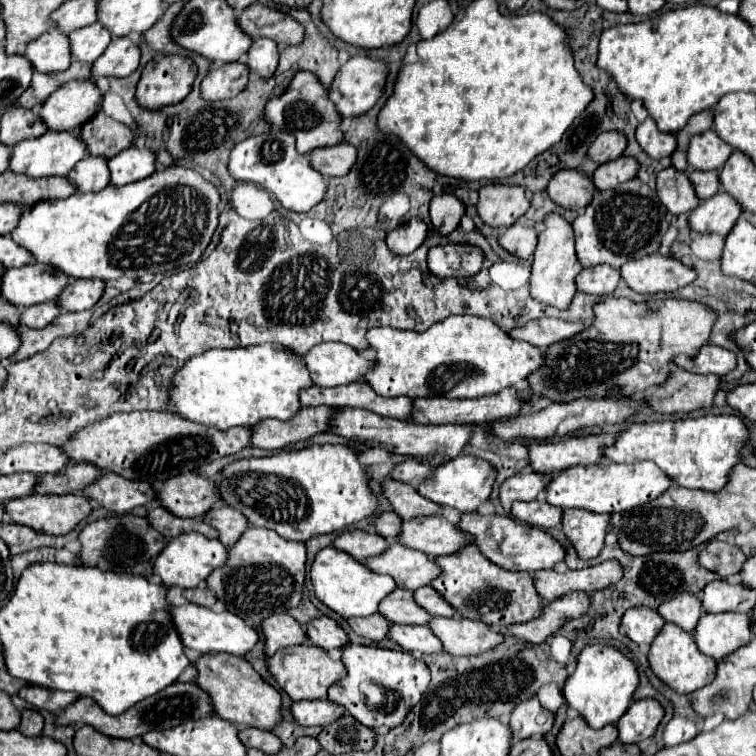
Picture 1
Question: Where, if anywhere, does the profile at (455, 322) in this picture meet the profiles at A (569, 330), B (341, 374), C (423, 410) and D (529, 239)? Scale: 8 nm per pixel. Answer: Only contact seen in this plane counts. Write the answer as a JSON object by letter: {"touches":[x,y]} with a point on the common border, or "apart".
{"A":{"touches":[523,341]},"B":{"touches":[368,370]},"C":{"touches":[462,397]},"D":"apart"}

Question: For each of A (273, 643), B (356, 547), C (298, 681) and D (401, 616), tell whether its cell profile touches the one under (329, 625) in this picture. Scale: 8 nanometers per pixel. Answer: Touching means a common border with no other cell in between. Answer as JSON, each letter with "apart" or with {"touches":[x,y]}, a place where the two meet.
{"A":{"touches":[304,633]},"B":"apart","C":{"touches":[318,647]},"D":"apart"}

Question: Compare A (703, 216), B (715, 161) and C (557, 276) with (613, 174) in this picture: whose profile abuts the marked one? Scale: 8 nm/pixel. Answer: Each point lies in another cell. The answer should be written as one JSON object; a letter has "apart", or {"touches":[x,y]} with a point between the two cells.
{"A":"apart","B":"apart","C":"apart"}

